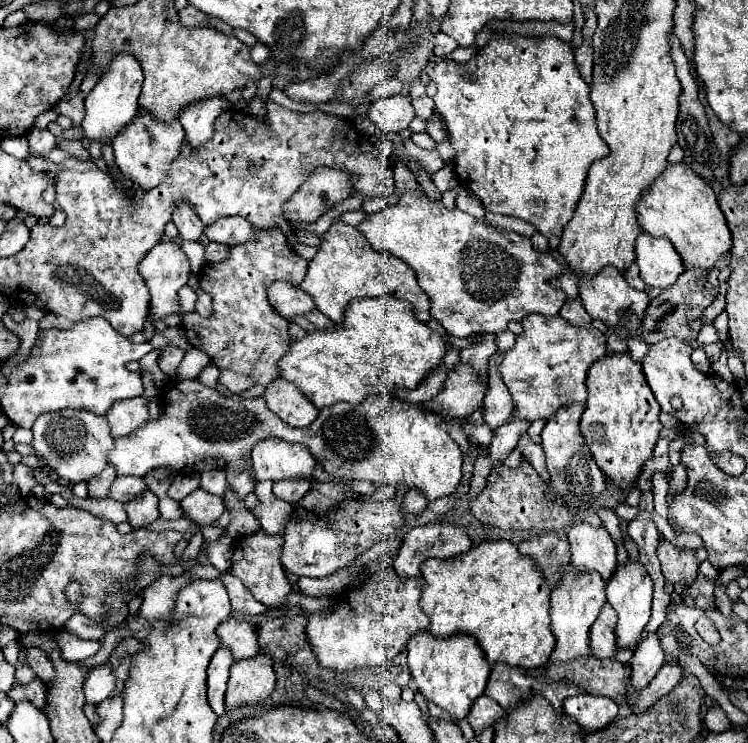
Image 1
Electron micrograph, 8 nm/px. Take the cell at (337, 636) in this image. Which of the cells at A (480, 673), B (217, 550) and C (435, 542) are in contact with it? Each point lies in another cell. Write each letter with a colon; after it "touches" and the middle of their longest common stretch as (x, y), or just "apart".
A: touches (413, 636)
B: apart
C: touches (404, 578)

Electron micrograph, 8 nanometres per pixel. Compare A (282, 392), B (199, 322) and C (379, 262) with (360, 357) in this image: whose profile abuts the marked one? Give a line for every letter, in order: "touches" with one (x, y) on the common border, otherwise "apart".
A: touches (300, 391)
B: touches (281, 359)
C: touches (378, 296)

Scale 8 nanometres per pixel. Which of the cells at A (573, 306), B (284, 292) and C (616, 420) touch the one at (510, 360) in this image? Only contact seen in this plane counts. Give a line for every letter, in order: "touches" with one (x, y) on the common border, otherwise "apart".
A: touches (572, 324)
B: apart
C: touches (587, 375)

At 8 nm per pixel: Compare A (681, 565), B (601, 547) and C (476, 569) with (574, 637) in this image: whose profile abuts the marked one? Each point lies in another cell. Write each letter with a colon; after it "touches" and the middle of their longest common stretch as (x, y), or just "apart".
A: apart
B: touches (588, 573)
C: touches (550, 626)

